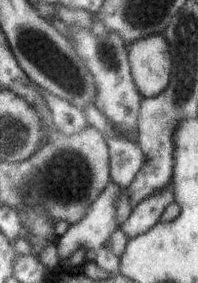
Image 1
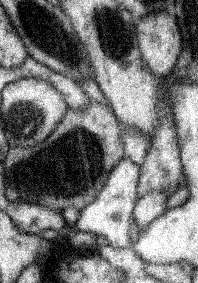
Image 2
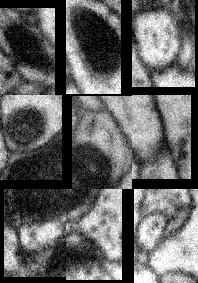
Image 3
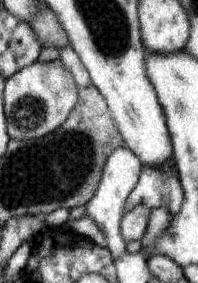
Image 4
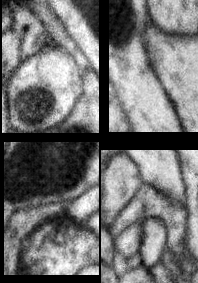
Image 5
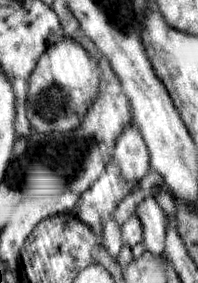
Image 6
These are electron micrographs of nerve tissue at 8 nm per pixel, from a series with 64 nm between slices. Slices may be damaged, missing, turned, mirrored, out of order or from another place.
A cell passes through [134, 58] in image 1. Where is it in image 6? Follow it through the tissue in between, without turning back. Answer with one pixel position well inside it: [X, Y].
[185, 4]

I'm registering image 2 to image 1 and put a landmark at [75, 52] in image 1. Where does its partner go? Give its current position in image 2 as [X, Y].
[83, 35]

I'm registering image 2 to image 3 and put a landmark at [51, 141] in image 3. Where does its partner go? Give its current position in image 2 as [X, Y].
[53, 135]

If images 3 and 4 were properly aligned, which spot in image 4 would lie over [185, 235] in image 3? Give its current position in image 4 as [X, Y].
[174, 222]

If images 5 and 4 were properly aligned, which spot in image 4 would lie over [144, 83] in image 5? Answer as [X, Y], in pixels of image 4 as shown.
[134, 93]

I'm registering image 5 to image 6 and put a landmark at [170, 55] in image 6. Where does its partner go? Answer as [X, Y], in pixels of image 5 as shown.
[163, 53]

